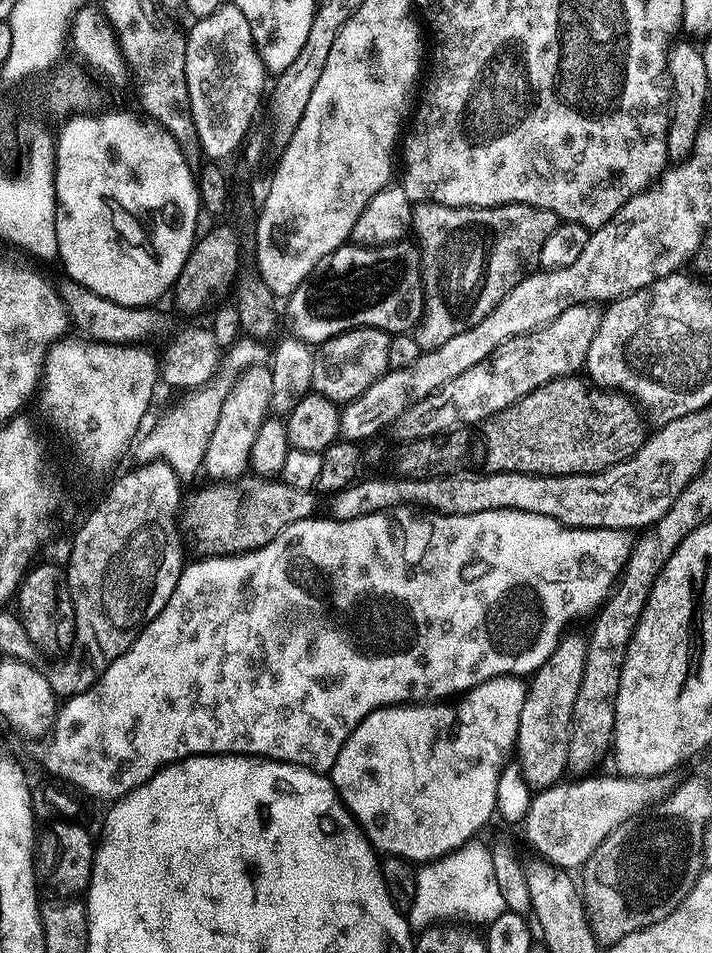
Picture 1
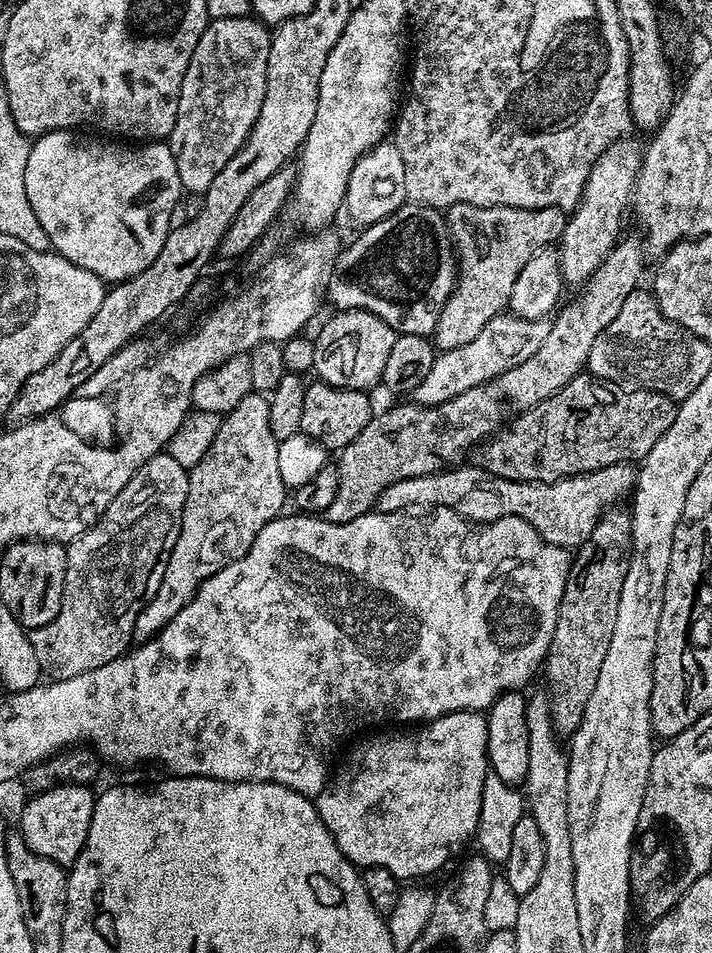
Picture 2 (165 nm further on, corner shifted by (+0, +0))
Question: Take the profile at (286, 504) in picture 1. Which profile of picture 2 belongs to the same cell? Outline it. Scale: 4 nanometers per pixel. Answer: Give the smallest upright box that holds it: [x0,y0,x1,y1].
[322,387,501,524]

